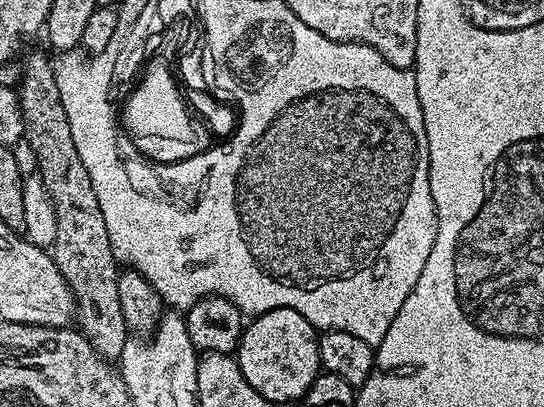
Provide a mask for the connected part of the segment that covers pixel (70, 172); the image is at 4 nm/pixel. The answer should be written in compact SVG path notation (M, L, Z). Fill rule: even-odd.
M36 51L22 63L22 74L19 76L18 94L20 96L20 112L24 118L23 142L28 143L32 155L36 158L38 174L52 199L54 217L57 218L57 236L50 248L50 254L62 277L68 282L72 296L76 298L75 322L78 330L98 354L109 361L119 360L122 349L130 337L126 321L122 317L122 301L118 297L118 260L112 254L110 237L106 233L106 217L102 217L102 209L98 205L98 197L94 193L94 185L90 185L90 177L86 173L86 165L82 165L82 157L78 157L78 149L74 149L74 136L70 133L70 121L66 117L66 109L62 105L62 97L58 93L58 81L53 60L48 60L42 52Z

